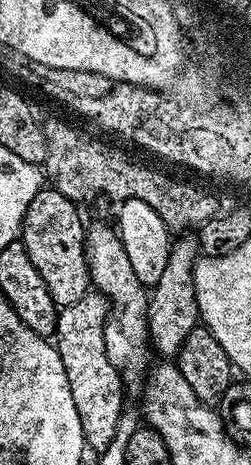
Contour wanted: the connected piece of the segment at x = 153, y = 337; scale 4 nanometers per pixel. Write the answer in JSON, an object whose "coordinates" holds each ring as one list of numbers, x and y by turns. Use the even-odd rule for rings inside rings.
{"coordinates":[[195,237,175,239,172,251,166,260,166,272,162,280,151,287,148,300,148,340,151,349,165,354,172,360,179,355,182,344,190,332,201,325,200,305,196,299,196,264,198,261,198,242]]}

